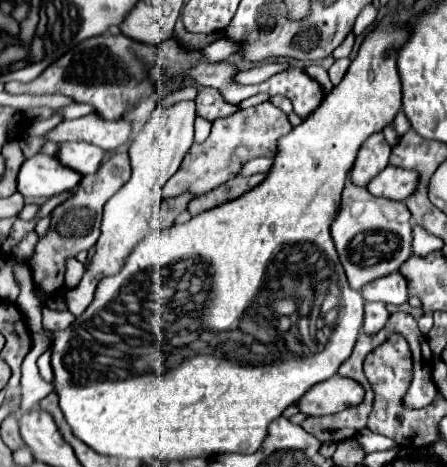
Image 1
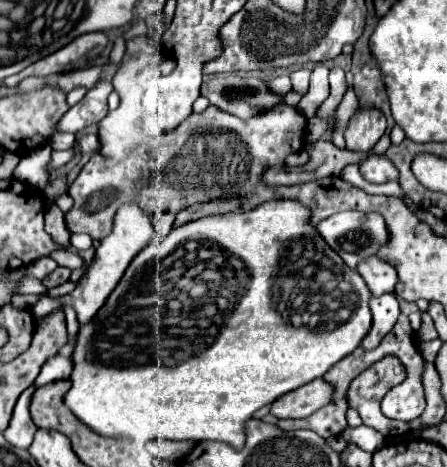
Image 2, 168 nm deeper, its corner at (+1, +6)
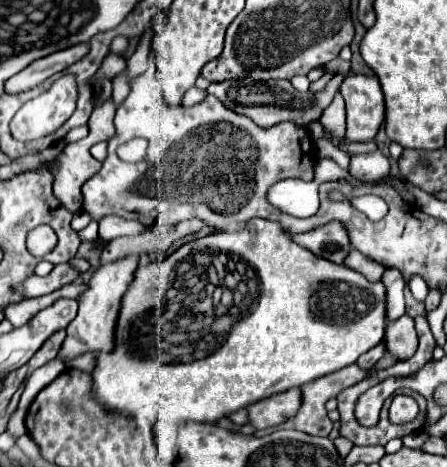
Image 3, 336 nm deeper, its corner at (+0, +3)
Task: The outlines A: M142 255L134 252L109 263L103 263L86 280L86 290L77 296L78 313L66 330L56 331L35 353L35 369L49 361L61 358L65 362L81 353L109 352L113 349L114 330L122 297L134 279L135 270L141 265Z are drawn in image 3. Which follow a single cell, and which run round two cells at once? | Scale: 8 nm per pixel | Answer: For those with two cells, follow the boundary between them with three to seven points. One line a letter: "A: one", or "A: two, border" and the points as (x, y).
A: two, border (66, 330), (57, 353), (58, 357)

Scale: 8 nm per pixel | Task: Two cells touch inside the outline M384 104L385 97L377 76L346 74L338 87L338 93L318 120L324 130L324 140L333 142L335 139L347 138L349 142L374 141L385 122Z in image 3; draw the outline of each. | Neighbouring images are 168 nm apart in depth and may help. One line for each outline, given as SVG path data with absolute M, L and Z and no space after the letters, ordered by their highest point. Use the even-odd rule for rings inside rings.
M346 74L338 93L346 103L346 134L349 142L374 141L385 122L385 97L377 76Z
M340 93L334 95L333 101L325 108L318 122L324 130L324 140L333 142L344 138L346 134L346 103Z

